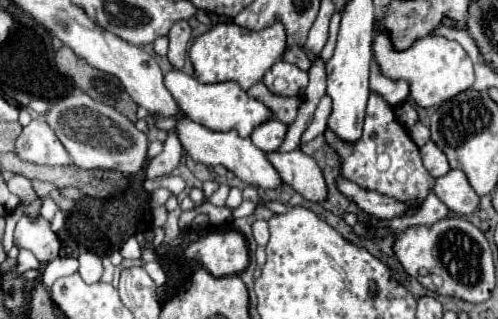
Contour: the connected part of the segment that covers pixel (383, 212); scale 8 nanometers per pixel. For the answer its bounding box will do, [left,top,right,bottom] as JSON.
[335,178,405,220]

